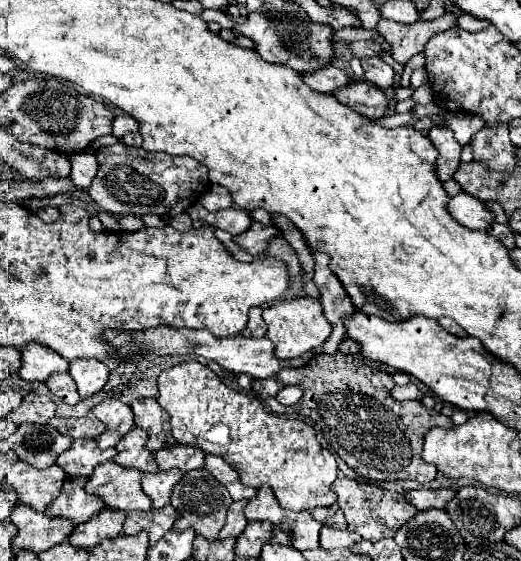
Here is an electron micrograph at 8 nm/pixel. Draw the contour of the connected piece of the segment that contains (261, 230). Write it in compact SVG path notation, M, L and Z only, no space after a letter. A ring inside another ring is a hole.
M251 223L251 227L245 231L245 233L241 233L241 235L235 235L233 237L233 241L243 249L243 251L247 251L249 255L261 255L263 253L263 249L265 249L265 245L267 245L267 241L271 239L271 237L275 237L277 235L277 229L273 227L273 225L261 225L261 223Z

